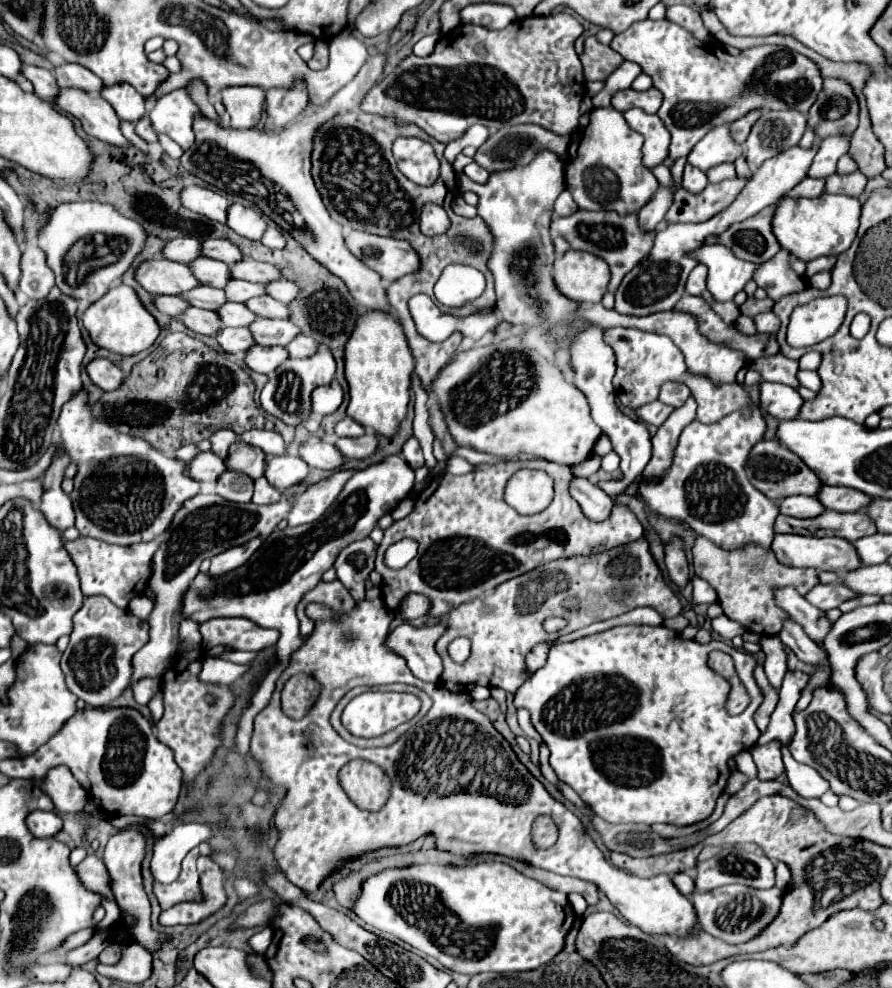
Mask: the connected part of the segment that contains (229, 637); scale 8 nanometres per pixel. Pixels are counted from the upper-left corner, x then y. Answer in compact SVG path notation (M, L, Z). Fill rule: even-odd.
M212 618L200 626L200 632L202 632L204 648L220 644L220 646L230 646L234 650L262 650L262 648L274 646L280 636L280 632L272 628L260 628L248 618Z

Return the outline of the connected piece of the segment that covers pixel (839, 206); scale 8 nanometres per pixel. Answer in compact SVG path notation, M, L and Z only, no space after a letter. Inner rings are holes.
M822 194L812 200L782 200L772 224L780 246L804 262L820 256L838 256L854 242L860 224L860 202L842 194Z

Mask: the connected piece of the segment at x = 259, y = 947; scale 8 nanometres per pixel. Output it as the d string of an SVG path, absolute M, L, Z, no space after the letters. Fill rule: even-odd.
M264 928L262 932L250 936L248 946L250 946L256 954L264 954L264 952L268 950L268 946L270 946L270 928Z

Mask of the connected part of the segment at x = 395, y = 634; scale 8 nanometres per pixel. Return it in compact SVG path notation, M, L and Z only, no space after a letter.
M440 620L438 624L426 628L402 624L388 634L386 644L408 662L412 674L422 676L424 682L438 682L438 676L442 674L442 658L434 646L446 628L446 620Z

